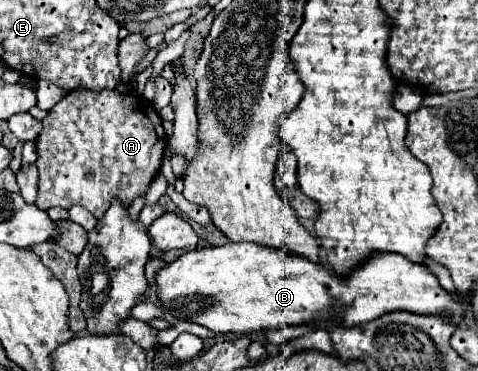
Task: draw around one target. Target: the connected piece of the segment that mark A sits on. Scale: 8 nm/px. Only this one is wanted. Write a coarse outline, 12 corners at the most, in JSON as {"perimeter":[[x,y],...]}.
{"perimeter":[[77,88],[37,138],[37,208],[101,218],[159,174],[167,136],[131,88]]}

